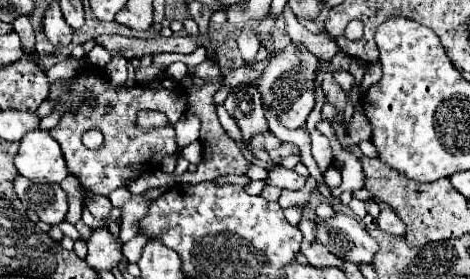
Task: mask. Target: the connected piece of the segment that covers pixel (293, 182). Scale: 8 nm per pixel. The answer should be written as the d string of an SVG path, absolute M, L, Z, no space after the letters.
M274 166L268 172L268 178L264 182L266 184L274 184L278 188L286 188L286 190L300 190L300 188L304 188L306 178L298 176L294 170L288 170L284 166Z

